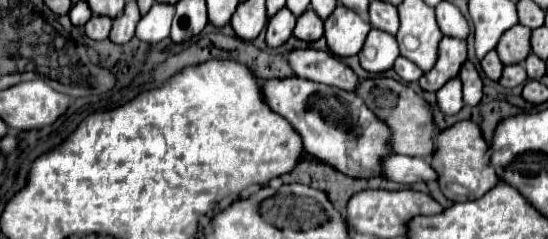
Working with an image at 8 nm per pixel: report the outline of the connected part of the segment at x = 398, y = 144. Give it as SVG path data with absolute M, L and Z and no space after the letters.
M365 78L359 80L355 94L365 102L365 106L369 110L375 112L375 116L379 120L383 120L387 124L387 128L391 130L389 136L389 148L395 154L407 154L407 156L421 156L421 158L429 158L433 152L433 140L435 140L435 126L431 120L431 108L429 104L415 94L407 84L401 84L393 78Z

